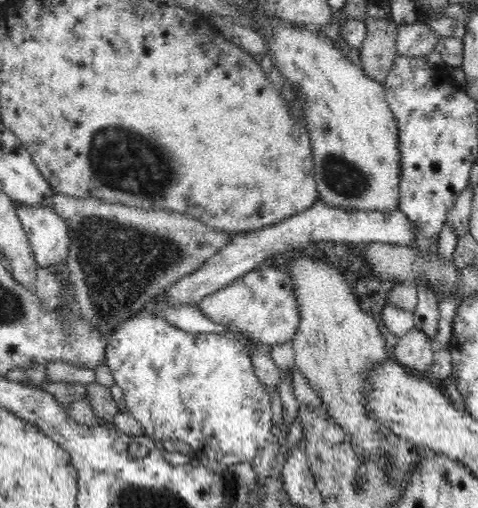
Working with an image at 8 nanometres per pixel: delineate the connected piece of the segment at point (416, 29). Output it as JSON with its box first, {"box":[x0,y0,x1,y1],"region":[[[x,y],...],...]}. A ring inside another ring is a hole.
{"box":[396,22,439,56],"region":[[[417,22],[398,26],[396,38],[399,56],[429,56],[435,49],[439,36],[428,22]]]}

